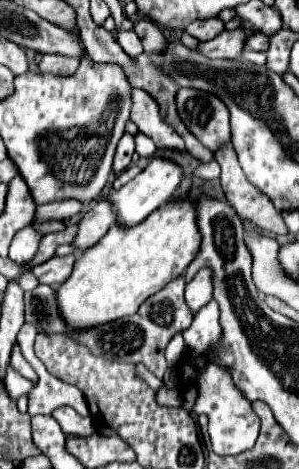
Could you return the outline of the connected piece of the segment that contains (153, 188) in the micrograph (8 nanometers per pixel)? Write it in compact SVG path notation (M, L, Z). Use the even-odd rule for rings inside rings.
M153 157L151 163L127 185L123 185L119 191L111 193L111 203L117 209L117 223L125 225L125 227L133 227L137 223L141 223L149 213L153 213L157 207L161 207L163 203L167 203L171 199L171 195L175 193L175 187L179 187L183 179L183 171L181 167L165 157Z

